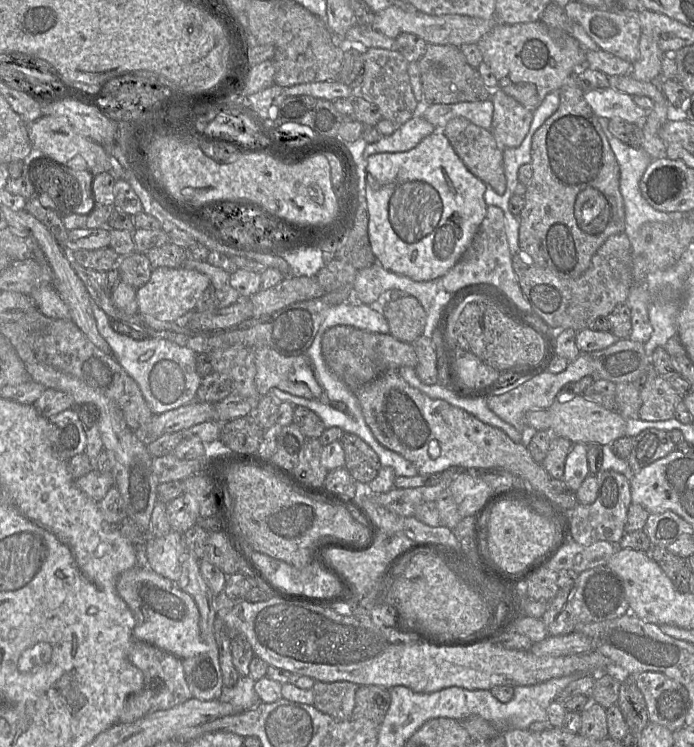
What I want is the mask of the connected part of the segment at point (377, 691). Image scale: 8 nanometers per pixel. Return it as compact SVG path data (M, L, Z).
M360 685L355 693L352 719L368 719L380 726L389 709L390 699L388 688Z

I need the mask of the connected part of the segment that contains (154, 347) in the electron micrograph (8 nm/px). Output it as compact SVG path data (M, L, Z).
M92 301L97 330L111 349L111 355L137 383L153 415L180 408L196 401L201 378L196 371L196 353L162 338L135 340L114 331L111 319Z

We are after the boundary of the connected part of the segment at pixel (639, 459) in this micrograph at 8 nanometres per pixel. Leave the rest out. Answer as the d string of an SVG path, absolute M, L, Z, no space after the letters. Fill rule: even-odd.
M649 428L632 438L633 448L626 461L634 473L667 456L677 448L664 430Z

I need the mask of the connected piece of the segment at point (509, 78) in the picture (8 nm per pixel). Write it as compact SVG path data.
M540 21L498 24L478 41L477 46L482 53L483 63L495 75L498 87L532 112L549 93L559 91L568 78L586 64L587 50L572 35L555 39Z

